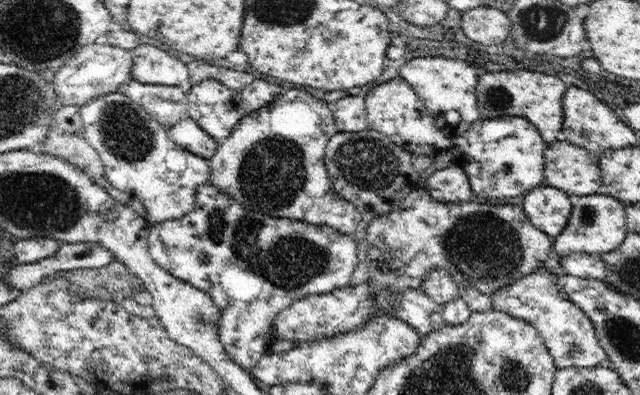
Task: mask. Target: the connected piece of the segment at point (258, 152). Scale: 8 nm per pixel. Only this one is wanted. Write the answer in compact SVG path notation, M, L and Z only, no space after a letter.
M288 89L284 95L278 95L266 107L247 113L232 133L219 144L215 154L206 160L210 166L208 183L253 213L294 219L309 225L324 225L336 229L340 234L354 236L361 221L360 211L335 192L325 166L328 140L340 132L332 110L328 109L326 101L316 99L306 91Z

